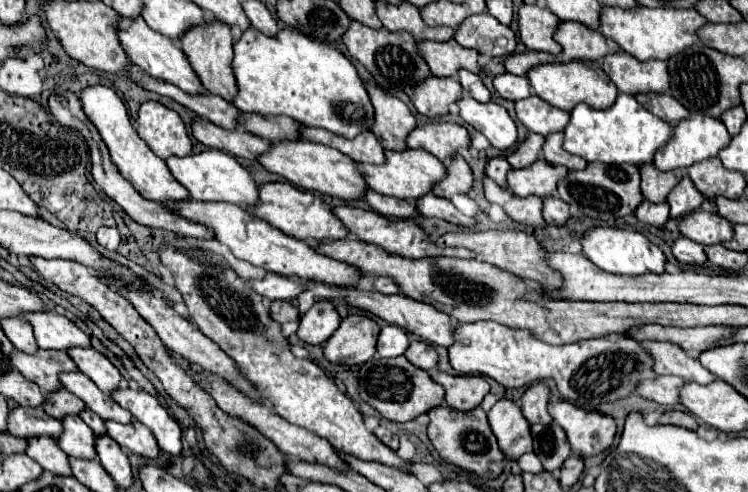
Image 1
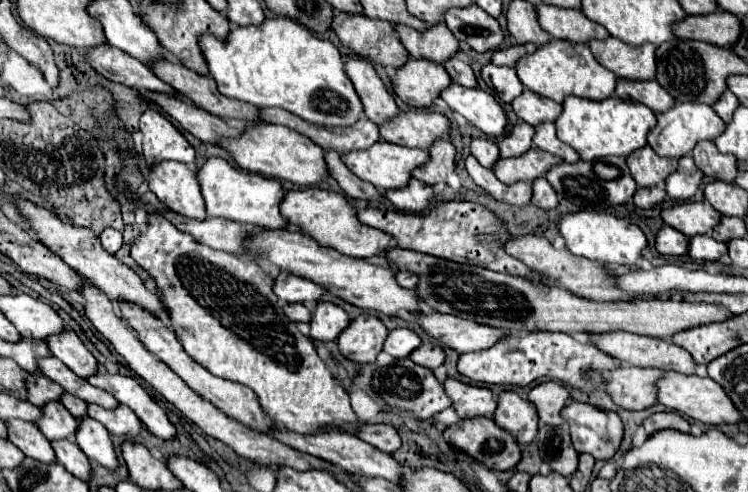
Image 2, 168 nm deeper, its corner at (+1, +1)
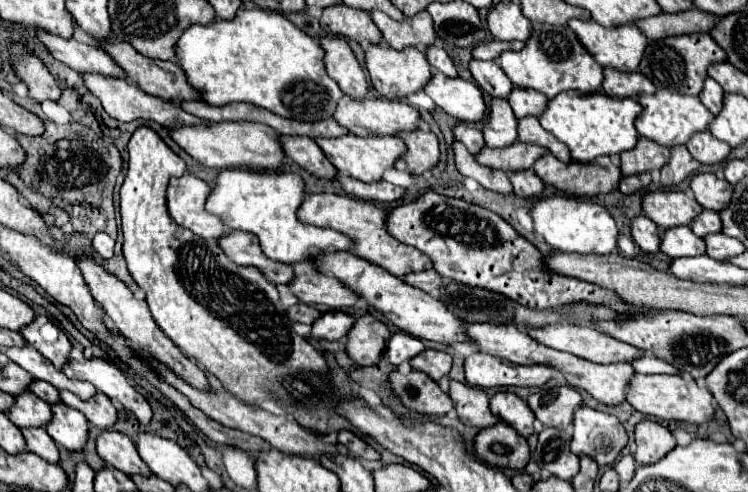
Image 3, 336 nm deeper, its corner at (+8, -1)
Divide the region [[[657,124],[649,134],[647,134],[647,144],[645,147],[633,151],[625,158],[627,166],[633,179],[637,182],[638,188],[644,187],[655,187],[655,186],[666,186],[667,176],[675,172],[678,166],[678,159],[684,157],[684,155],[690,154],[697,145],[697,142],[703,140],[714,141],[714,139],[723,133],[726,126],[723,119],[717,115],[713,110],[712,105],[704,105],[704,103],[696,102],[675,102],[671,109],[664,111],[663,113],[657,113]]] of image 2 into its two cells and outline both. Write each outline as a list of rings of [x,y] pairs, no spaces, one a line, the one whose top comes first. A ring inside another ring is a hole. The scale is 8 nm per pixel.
[[[675,102],[668,111],[657,113],[656,118],[657,124],[647,134],[647,144],[653,148],[656,155],[677,159],[690,154],[699,141],[714,141],[726,126],[712,105],[696,102]]]
[[[650,145],[633,151],[625,158],[638,188],[666,186],[667,176],[675,172],[678,159],[656,155]]]

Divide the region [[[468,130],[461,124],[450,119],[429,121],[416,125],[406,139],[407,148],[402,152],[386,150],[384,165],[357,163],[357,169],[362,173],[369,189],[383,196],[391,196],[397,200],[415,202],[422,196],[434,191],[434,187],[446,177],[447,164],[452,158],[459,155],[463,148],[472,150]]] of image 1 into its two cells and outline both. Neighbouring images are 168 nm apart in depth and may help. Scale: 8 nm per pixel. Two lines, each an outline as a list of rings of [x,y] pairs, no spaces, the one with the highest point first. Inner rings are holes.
[[[450,119],[416,125],[406,139],[407,148],[421,149],[448,164],[463,148],[472,150],[468,130]]]
[[[406,148],[402,152],[386,150],[385,155],[384,165],[357,163],[357,169],[362,173],[362,177],[366,180],[369,189],[383,196],[415,202],[422,196],[433,193],[434,187],[446,177],[447,164],[424,150],[411,148]]]

